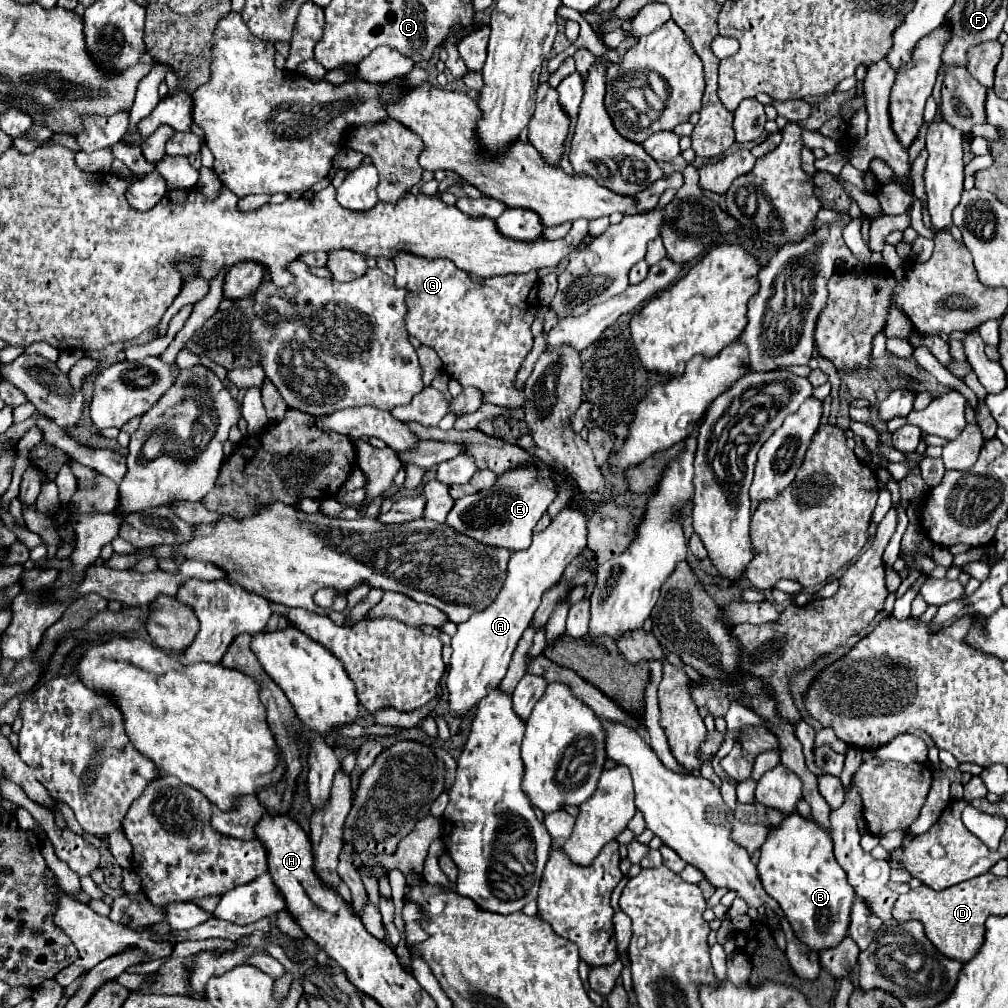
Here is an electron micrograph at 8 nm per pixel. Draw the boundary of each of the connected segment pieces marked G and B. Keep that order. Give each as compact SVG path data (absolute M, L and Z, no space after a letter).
M398 253L394 259L396 265L396 285L408 291L406 305L408 315L404 325L412 337L416 337L422 345L432 347L444 363L444 371L448 375L458 375L462 387L478 387L484 393L486 403L504 405L504 407L520 407L524 403L524 393L514 387L516 373L524 361L524 357L532 349L532 333L530 325L540 307L538 303L538 275L536 271L524 275L504 275L492 277L488 281L476 281L462 269L456 269L448 259L428 261L426 257L412 257L410 253Z
M790 813L780 825L768 829L768 841L760 847L758 875L766 893L780 903L796 937L810 949L824 951L846 937L856 893L834 857L832 839L812 819Z

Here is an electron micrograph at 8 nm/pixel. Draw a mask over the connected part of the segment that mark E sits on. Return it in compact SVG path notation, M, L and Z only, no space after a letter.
M518 467L498 477L496 487L484 489L476 495L466 495L458 499L448 513L448 525L474 541L480 541L488 547L508 549L508 551L522 551L528 549L532 541L532 529L546 513L548 505L554 501L556 489L550 481L546 471L538 471L532 467Z

